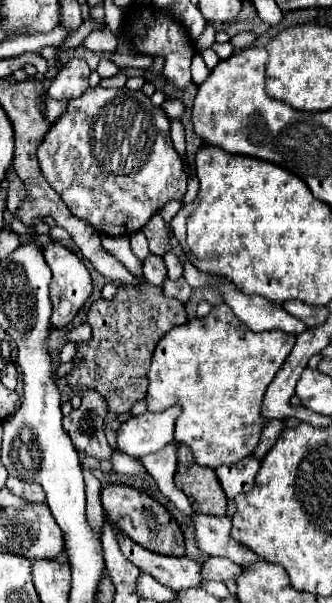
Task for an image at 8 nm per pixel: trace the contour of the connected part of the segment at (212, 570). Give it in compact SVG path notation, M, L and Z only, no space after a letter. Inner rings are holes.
M210 557L204 565L204 577L210 581L230 581L242 573L242 567L224 559L224 557Z

